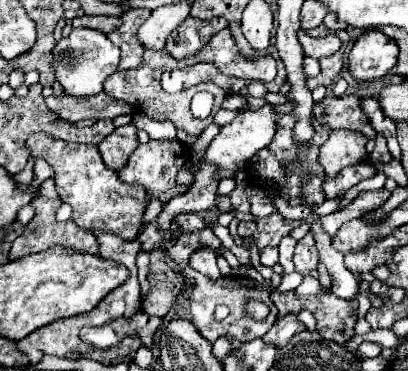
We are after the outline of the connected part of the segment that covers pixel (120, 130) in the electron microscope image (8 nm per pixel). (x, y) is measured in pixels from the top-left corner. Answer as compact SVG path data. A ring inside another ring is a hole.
M130 123L128 127L116 127L108 137L104 137L98 143L100 155L108 169L118 171L122 165L126 165L128 155L138 147L136 139L136 127Z

